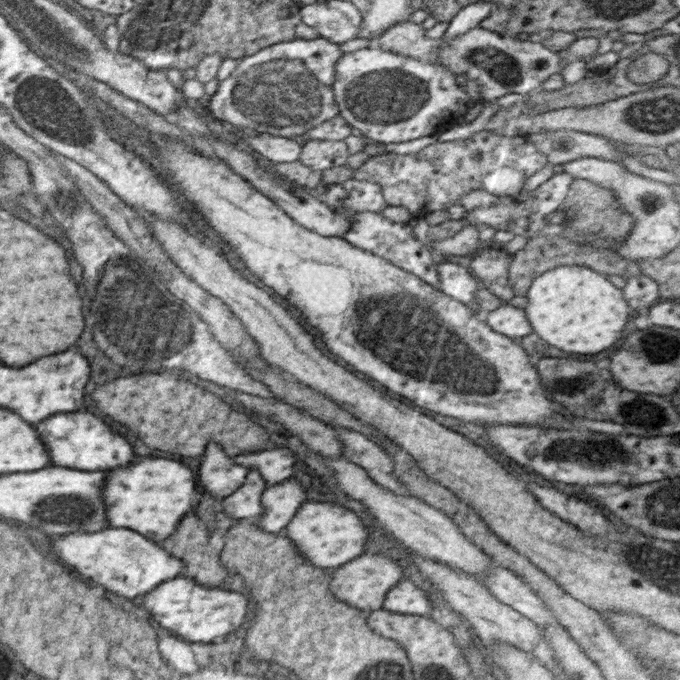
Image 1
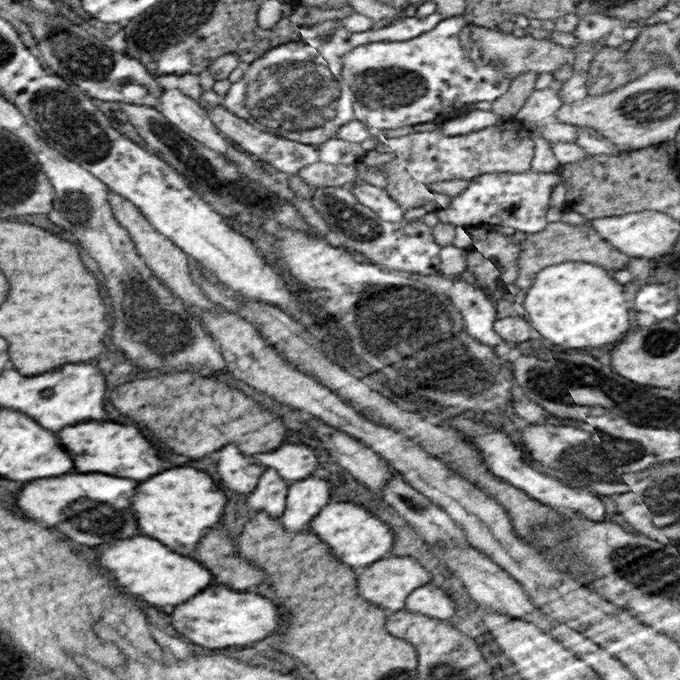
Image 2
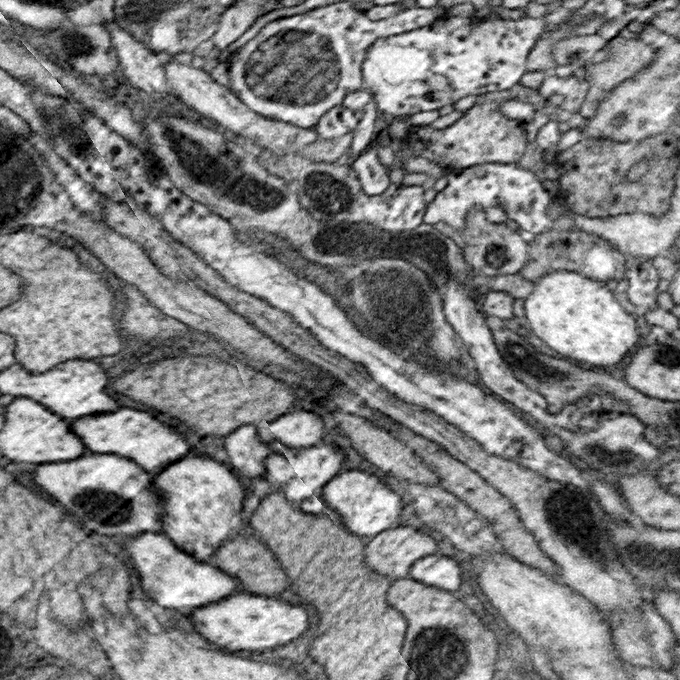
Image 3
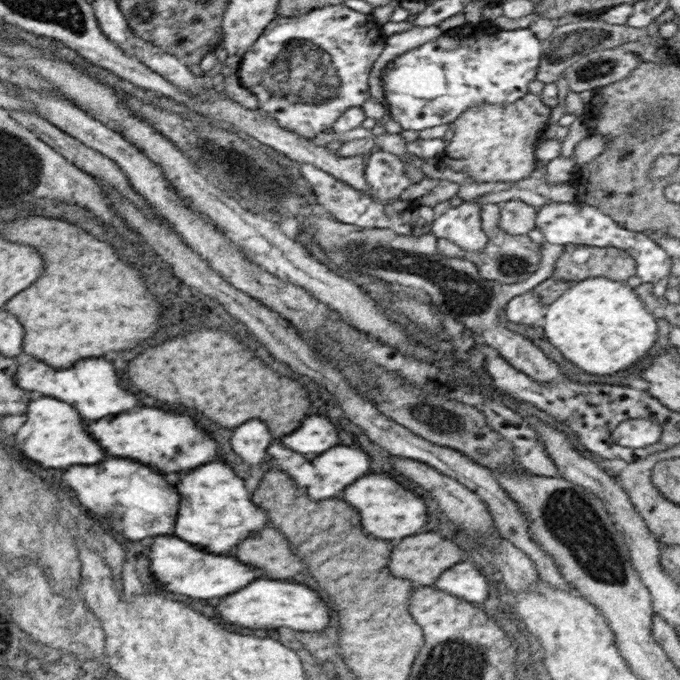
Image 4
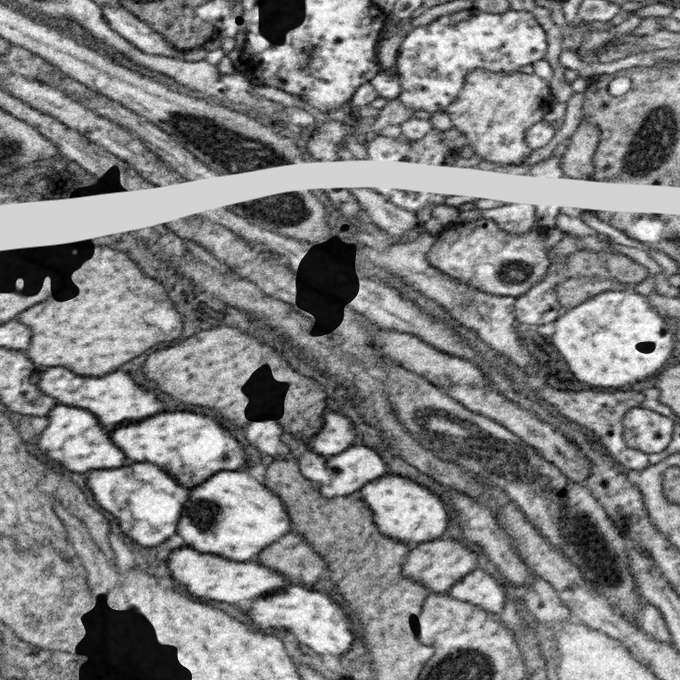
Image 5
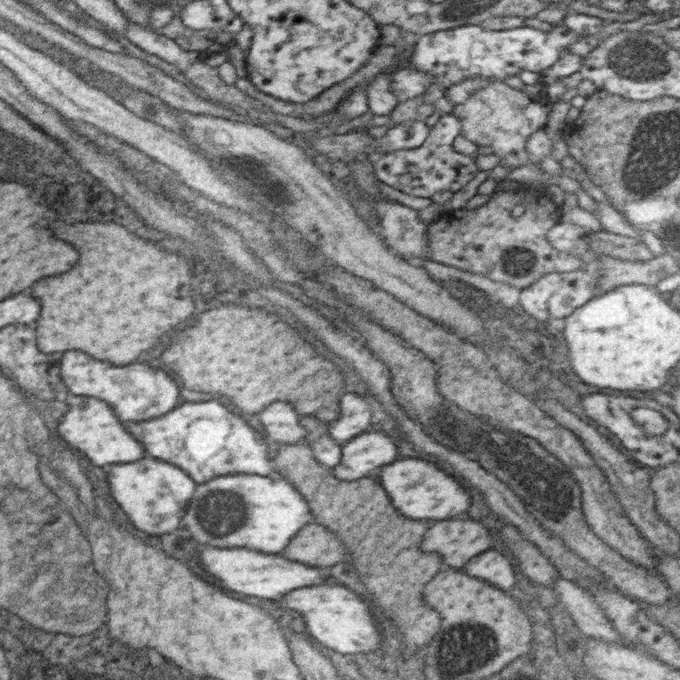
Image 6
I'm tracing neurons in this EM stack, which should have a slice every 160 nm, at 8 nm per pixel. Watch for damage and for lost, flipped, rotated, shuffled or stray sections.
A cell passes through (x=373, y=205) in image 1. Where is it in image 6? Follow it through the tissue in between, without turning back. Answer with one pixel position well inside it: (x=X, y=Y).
(x=423, y=172)

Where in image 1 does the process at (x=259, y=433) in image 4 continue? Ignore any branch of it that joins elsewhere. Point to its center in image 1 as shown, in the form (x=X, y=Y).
(x=220, y=476)

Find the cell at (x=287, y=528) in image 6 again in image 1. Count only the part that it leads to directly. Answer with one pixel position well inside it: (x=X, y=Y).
(x=151, y=497)

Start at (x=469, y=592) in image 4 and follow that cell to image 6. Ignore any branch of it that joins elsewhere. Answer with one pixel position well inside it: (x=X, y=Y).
(x=492, y=567)

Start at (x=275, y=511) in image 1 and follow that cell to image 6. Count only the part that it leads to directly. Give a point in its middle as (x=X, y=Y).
(x=367, y=452)

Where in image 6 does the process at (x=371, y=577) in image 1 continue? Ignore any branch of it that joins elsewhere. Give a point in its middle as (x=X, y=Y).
(x=457, y=541)

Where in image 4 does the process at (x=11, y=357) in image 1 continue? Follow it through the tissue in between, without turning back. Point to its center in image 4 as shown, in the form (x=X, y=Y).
(x=62, y=328)

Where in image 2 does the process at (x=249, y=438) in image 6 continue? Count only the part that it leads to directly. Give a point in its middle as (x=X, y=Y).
(x=109, y=448)

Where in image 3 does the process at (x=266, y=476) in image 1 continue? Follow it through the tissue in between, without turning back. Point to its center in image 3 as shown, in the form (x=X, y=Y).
(x=300, y=428)

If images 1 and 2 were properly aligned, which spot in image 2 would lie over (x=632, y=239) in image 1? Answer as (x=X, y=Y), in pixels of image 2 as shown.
(x=626, y=231)

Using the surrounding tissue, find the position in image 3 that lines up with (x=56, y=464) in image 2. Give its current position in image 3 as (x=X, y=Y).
(x=49, y=450)

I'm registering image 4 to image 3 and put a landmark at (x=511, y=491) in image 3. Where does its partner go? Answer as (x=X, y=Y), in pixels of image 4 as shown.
(x=511, y=499)

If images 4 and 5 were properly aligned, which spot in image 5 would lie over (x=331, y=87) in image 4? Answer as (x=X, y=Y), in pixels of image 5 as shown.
(x=331, y=75)

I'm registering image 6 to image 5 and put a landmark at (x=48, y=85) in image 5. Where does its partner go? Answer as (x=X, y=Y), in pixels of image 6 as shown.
(x=48, y=96)

